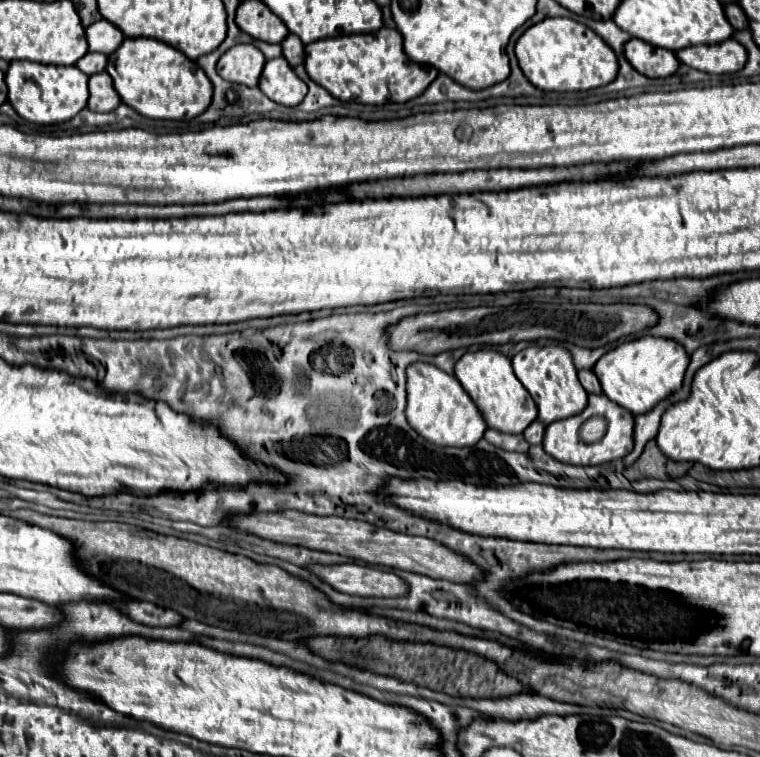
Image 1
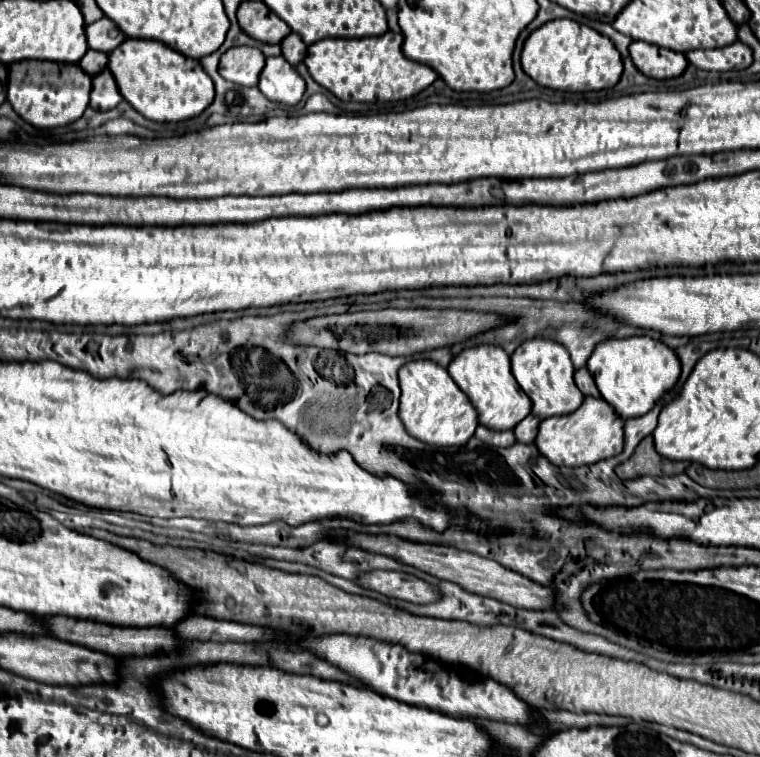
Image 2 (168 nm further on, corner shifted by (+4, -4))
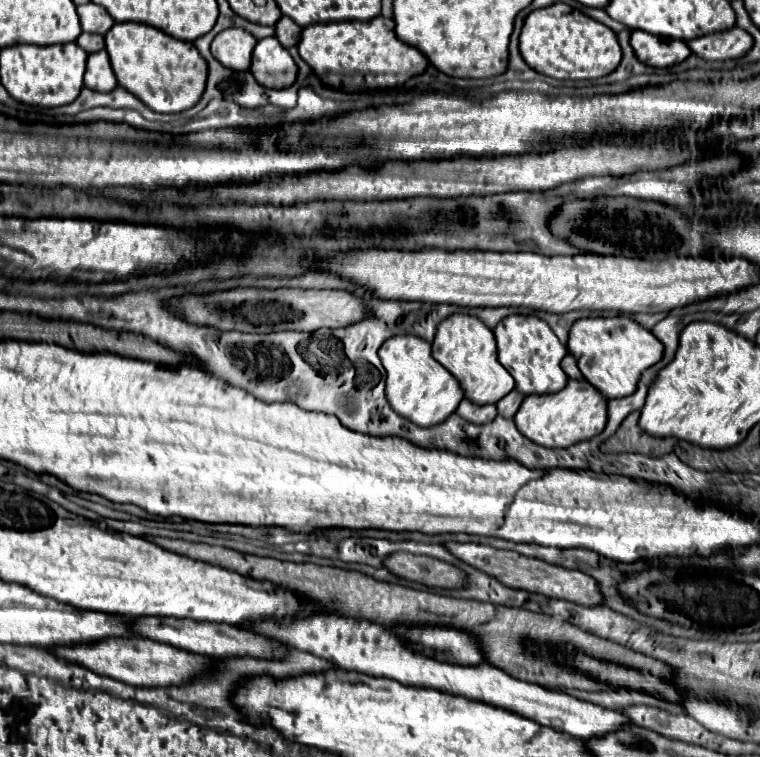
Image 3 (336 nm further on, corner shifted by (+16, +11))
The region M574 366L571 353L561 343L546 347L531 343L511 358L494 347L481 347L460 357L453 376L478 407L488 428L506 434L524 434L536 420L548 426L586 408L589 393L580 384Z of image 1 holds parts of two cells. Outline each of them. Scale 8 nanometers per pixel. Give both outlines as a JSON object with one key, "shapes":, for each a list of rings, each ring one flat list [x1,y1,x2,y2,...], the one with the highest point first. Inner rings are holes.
{"shapes":[[[531,343,531,346,511,357,511,365,516,378,536,403,538,420,544,426,578,415,586,408,589,393,580,384,571,353,561,343,553,343,546,347]],[[481,347,477,351,464,353,455,364,453,376,478,407,488,428,506,434,524,434,526,428,538,420,537,405,516,378,511,358,494,347]]]}

